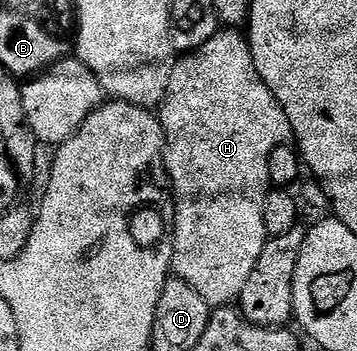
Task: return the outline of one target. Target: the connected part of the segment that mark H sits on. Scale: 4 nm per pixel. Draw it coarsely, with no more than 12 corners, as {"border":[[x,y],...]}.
{"border":[[245,32],[179,56],[160,106],[173,276],[211,307],[264,251],[294,132]]}

